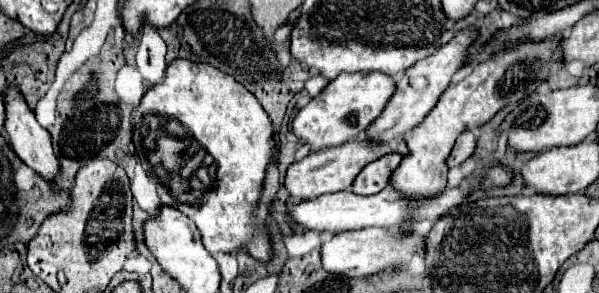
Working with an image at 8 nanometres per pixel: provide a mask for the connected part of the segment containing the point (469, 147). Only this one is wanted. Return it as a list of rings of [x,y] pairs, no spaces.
[[[462,132],[460,138],[456,140],[456,144],[454,144],[454,150],[446,158],[446,166],[448,168],[460,166],[466,158],[470,158],[474,154],[474,148],[476,148],[476,140],[474,140],[472,132]]]

